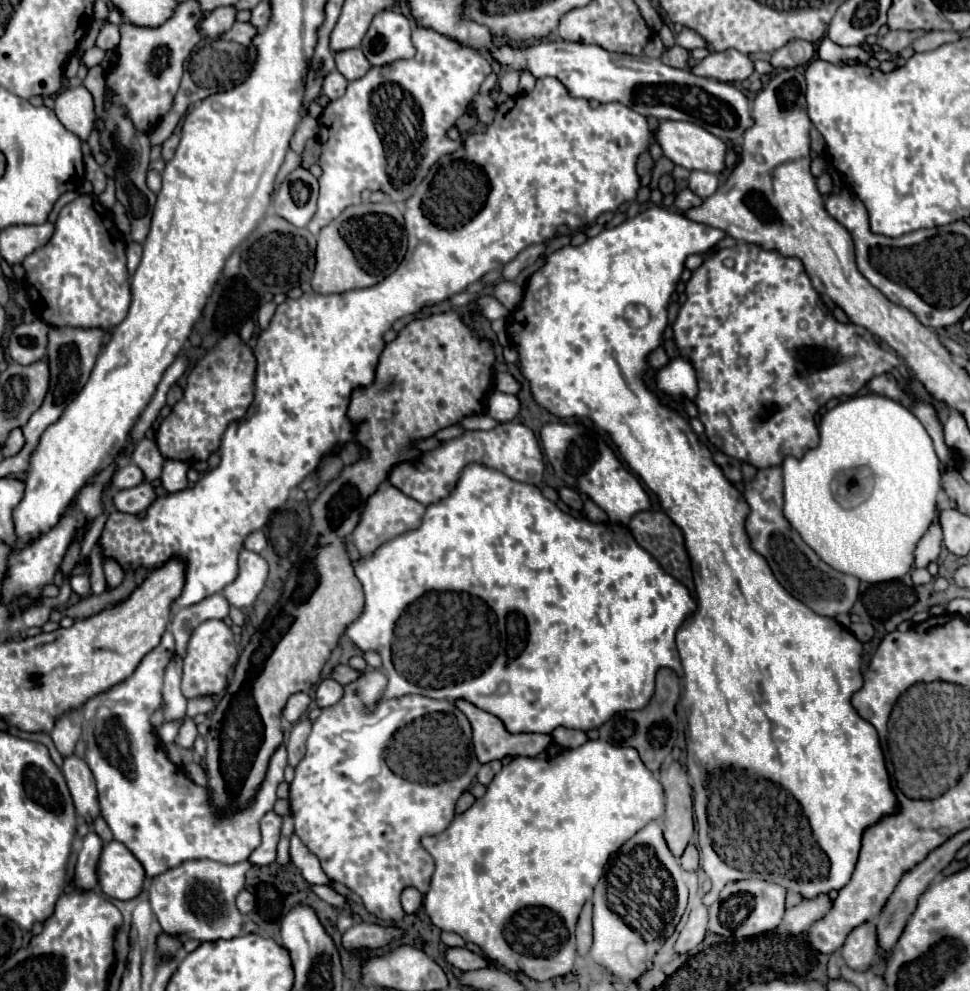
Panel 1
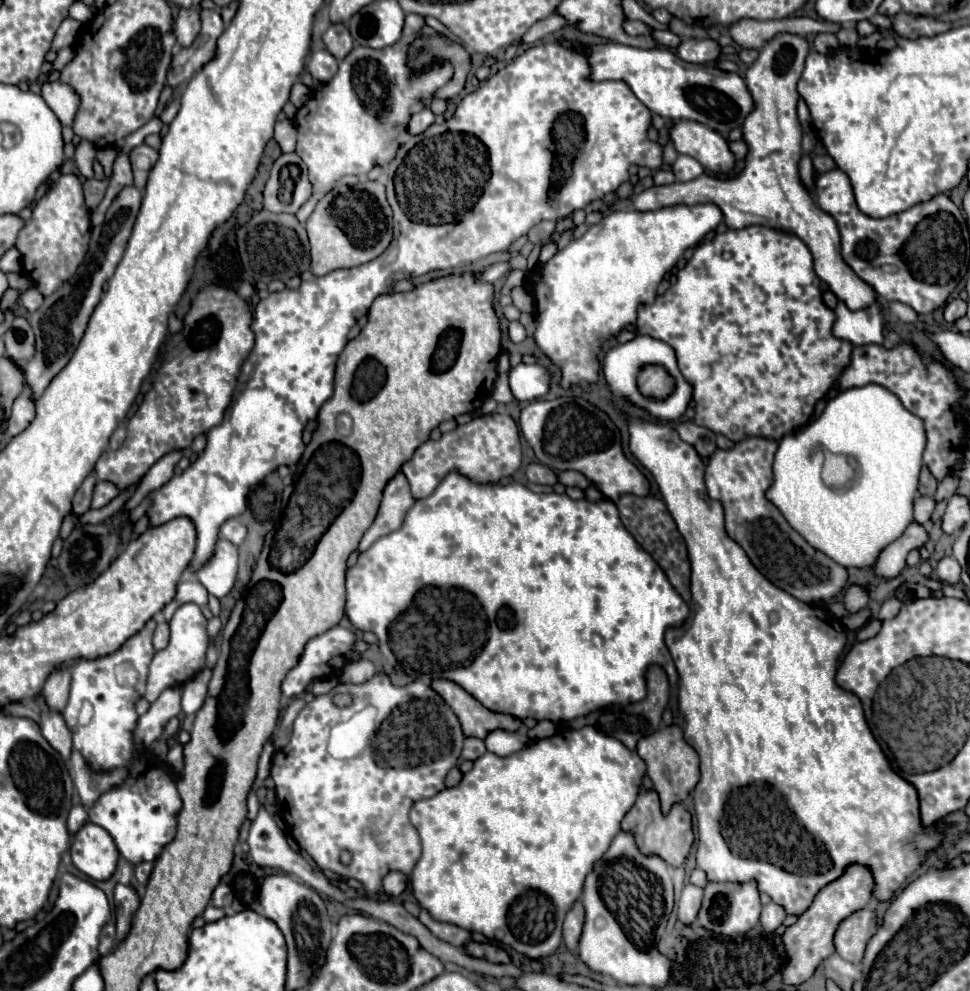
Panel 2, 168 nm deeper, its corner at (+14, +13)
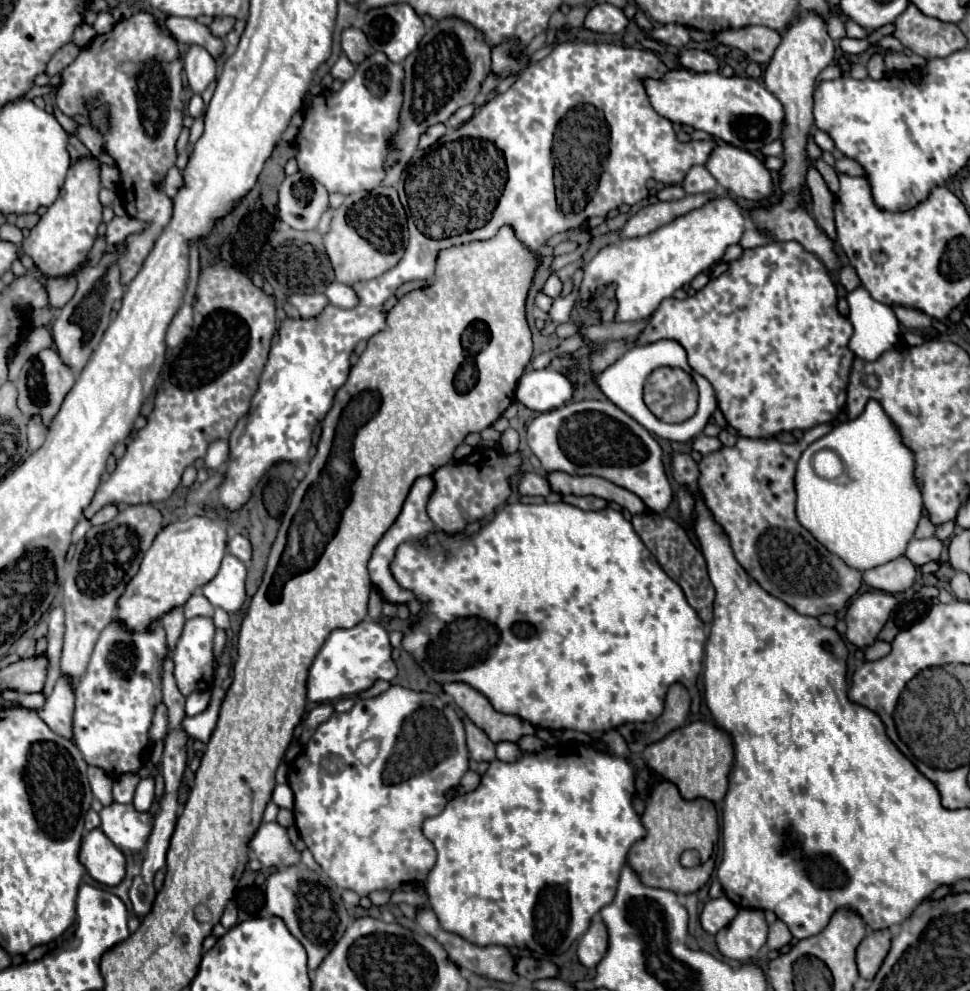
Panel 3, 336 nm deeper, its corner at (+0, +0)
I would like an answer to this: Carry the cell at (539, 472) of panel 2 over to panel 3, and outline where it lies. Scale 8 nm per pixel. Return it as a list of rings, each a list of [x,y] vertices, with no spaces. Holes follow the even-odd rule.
[[[524,473],[518,489],[520,489],[522,495],[542,495],[542,497],[546,497],[546,495],[552,493],[548,479],[540,477],[536,473]]]

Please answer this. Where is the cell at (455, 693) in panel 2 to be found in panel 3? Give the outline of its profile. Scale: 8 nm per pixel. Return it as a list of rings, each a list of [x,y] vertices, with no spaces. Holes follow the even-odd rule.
[[[450,683],[450,685],[444,685],[444,691],[466,713],[466,717],[474,721],[474,725],[480,727],[490,737],[492,743],[520,741],[524,735],[536,733],[536,727],[530,725],[528,721],[494,711],[488,699],[476,689],[470,689],[470,685]]]

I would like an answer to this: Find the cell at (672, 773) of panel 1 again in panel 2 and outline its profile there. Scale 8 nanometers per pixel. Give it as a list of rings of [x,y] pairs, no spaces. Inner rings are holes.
[[[668,726],[664,730],[654,732],[652,736],[644,736],[644,740],[640,740],[638,744],[638,756],[646,762],[648,776],[654,782],[656,792],[660,794],[664,812],[668,812],[674,802],[682,802],[700,780],[696,750],[686,744],[682,728],[678,726]]]

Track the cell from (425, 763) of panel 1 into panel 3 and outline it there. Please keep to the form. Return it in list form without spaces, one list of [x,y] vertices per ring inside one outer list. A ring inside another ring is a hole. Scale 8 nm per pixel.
[[[392,685],[388,691],[380,693],[378,697],[372,699],[360,699],[356,701],[356,705],[346,711],[346,713],[332,713],[332,717],[328,721],[324,721],[322,725],[318,725],[316,733],[312,735],[312,739],[308,741],[308,747],[290,763],[288,767],[288,785],[294,793],[294,817],[296,817],[296,829],[302,837],[302,841],[306,843],[306,847],[312,851],[316,863],[322,867],[322,871],[340,887],[340,889],[350,889],[356,891],[360,897],[372,893],[372,891],[396,891],[406,883],[422,883],[426,881],[430,869],[434,867],[436,861],[436,849],[434,845],[424,837],[422,833],[422,821],[426,817],[434,817],[438,813],[442,813],[442,809],[448,803],[448,791],[456,789],[462,775],[468,771],[468,747],[466,747],[466,735],[464,735],[464,723],[456,713],[456,707],[452,703],[442,705],[440,709],[434,707],[436,697],[432,693],[424,693],[424,691],[412,691],[400,685]],[[378,737],[380,739],[380,751],[376,755],[376,759],[370,765],[362,765],[356,761],[356,757],[352,755],[354,747],[364,741],[364,739],[372,739]]]

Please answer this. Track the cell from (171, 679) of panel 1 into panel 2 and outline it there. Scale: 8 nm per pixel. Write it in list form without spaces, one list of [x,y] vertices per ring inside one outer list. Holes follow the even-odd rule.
[[[158,618],[156,630],[154,630],[154,648],[156,648],[156,650],[162,650],[162,648],[168,644],[168,638],[170,638],[168,622],[166,622],[164,618]]]

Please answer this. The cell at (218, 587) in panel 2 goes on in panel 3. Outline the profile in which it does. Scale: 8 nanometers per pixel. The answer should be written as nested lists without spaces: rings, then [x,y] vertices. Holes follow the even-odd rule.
[[[224,555],[222,565],[212,581],[202,587],[202,593],[214,607],[232,613],[238,611],[246,599],[246,567],[234,555]]]

